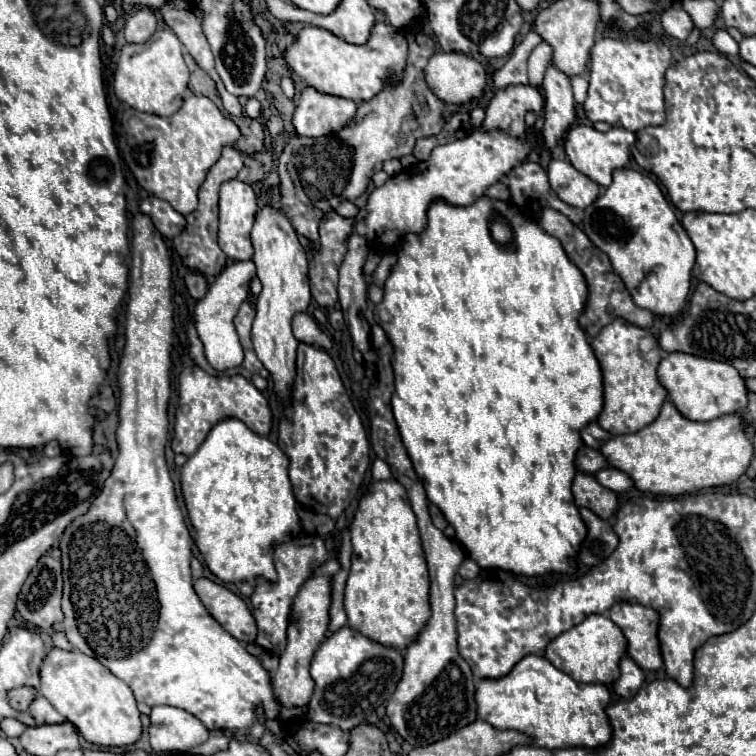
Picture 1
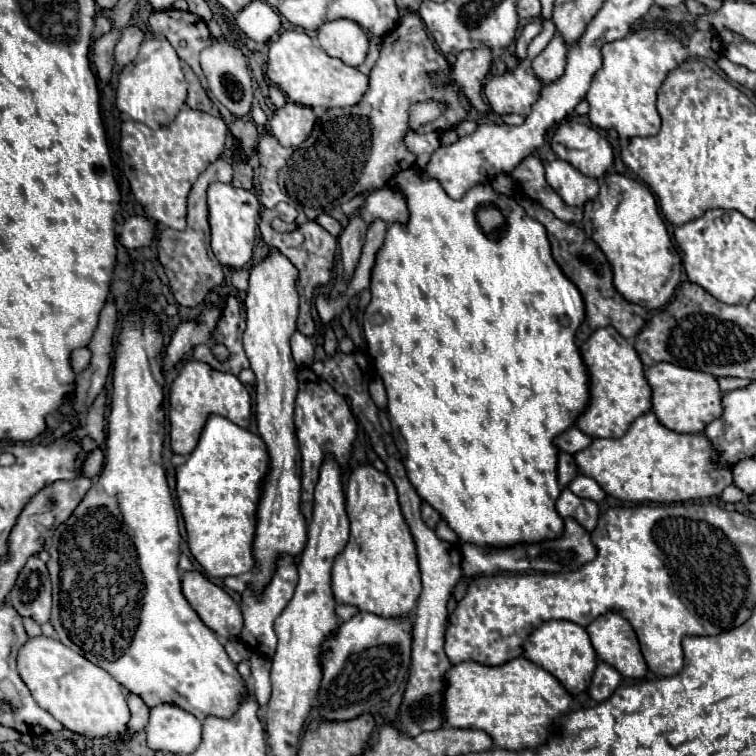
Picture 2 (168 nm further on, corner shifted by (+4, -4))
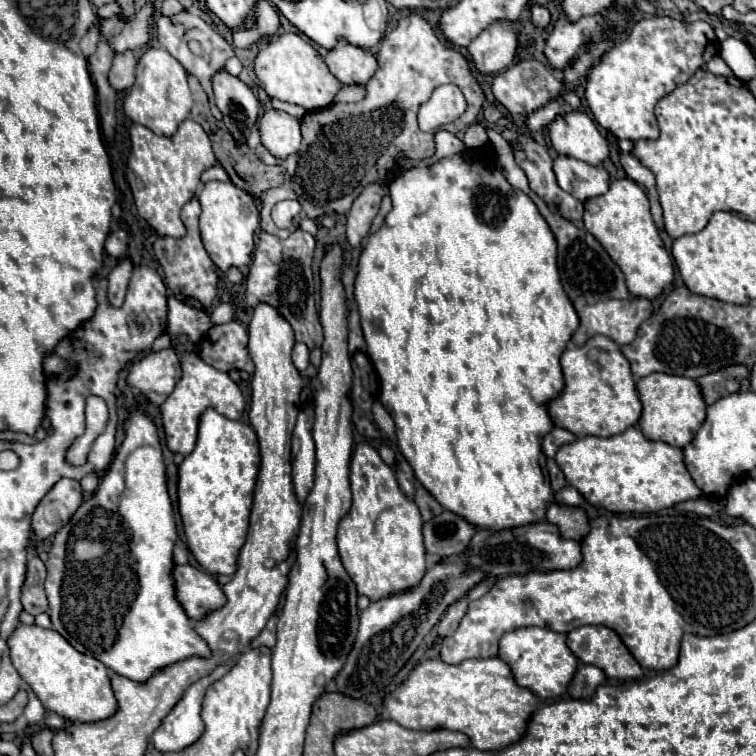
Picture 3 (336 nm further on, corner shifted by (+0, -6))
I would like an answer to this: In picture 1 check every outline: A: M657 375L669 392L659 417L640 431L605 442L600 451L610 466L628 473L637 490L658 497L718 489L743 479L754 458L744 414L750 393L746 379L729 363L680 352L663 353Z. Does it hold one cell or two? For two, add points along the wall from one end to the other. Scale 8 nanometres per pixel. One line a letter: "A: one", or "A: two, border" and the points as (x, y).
A: two, border (669, 397), (674, 406), (684, 416), (693, 420), (710, 420), (729, 412), (743, 412)

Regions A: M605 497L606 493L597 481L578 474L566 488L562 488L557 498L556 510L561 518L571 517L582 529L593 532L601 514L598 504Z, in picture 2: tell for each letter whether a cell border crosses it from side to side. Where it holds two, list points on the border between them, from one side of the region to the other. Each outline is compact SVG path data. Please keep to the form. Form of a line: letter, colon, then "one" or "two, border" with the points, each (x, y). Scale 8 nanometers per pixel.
A: two, border (565, 488), (568, 488), (582, 498), (595, 500), (598, 503)

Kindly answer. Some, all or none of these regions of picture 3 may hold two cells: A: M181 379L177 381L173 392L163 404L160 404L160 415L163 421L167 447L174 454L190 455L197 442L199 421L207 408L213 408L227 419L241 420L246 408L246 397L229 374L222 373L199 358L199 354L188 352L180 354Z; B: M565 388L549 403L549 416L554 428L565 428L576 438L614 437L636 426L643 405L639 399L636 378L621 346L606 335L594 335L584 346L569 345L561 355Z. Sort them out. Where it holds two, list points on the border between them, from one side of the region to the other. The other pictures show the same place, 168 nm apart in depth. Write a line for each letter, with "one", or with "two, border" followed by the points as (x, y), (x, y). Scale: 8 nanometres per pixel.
A: one
B: one

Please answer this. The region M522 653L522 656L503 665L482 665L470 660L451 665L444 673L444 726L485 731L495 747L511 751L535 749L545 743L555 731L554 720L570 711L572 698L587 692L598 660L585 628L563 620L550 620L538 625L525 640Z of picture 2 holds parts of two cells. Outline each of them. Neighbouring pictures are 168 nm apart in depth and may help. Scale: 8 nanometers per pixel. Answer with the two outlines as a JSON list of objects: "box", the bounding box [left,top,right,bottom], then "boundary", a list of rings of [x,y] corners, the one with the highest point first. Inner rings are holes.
[{"box":[522,620,598,698],"boundary":[[[550,620],[538,625],[525,640],[522,653],[525,659],[551,673],[572,698],[587,692],[598,663],[585,628],[563,620]]]},{"box":[442,657,572,751],"boundary":[[[515,657],[503,665],[482,665],[477,661],[462,661],[458,665],[451,665],[444,673],[445,692],[442,704],[444,726],[455,729],[475,729],[485,731],[495,747],[511,751],[521,749],[535,749],[545,743],[555,731],[554,720],[570,711],[572,695],[569,695],[563,685],[542,667],[538,667],[525,659]]]}]

